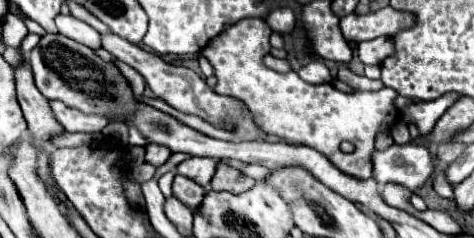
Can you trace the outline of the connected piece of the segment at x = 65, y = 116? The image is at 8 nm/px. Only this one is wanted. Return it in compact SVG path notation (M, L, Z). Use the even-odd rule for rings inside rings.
M50 102L56 120L66 128L66 132L100 132L104 128L104 118L94 118L80 110L72 110L62 102Z

